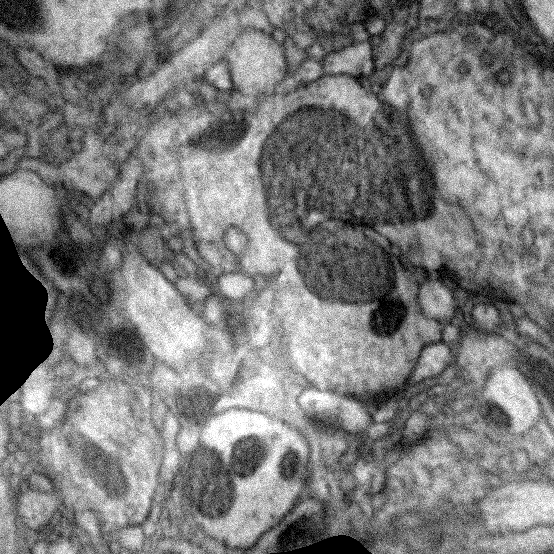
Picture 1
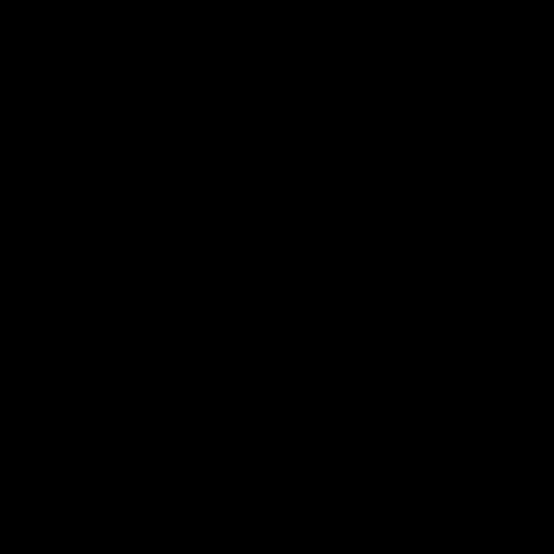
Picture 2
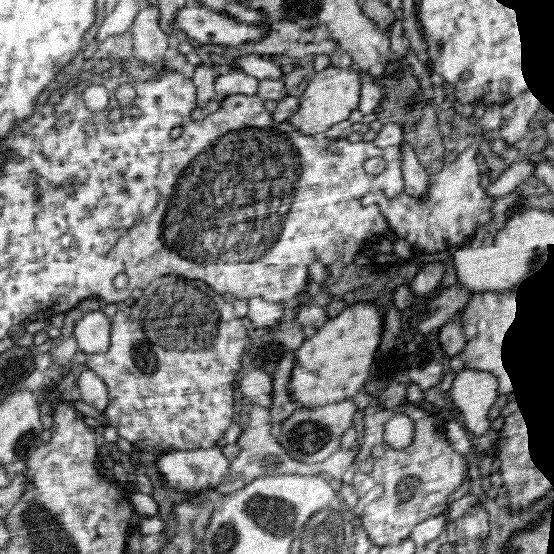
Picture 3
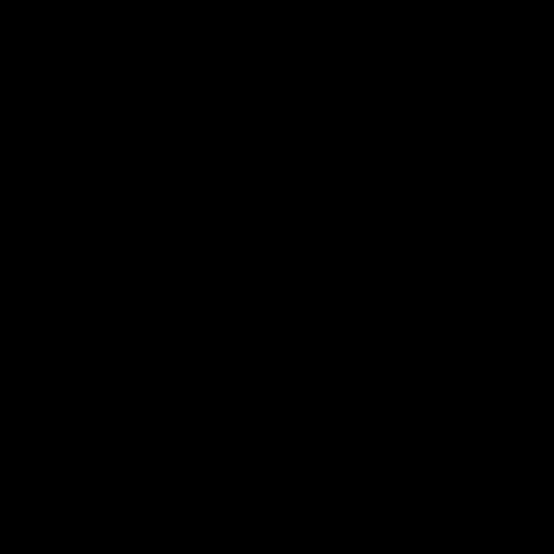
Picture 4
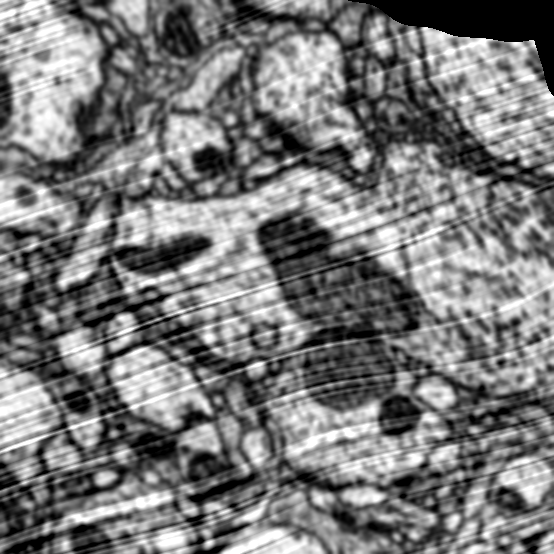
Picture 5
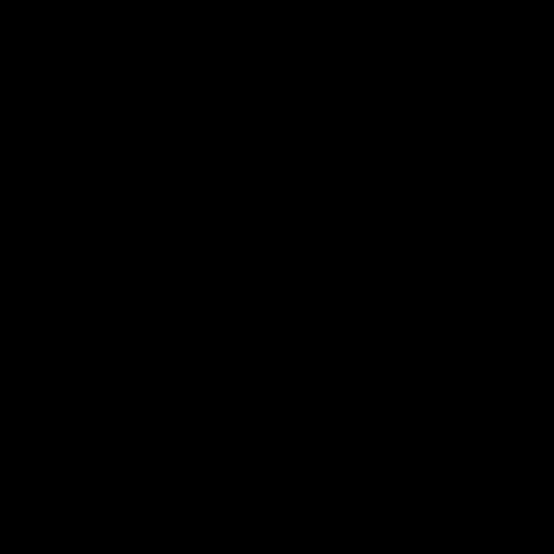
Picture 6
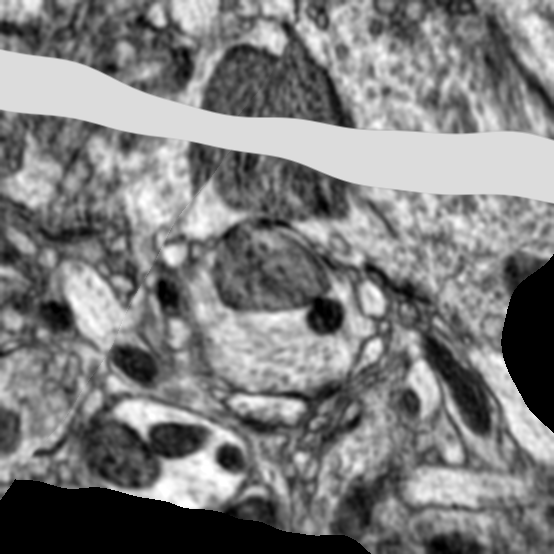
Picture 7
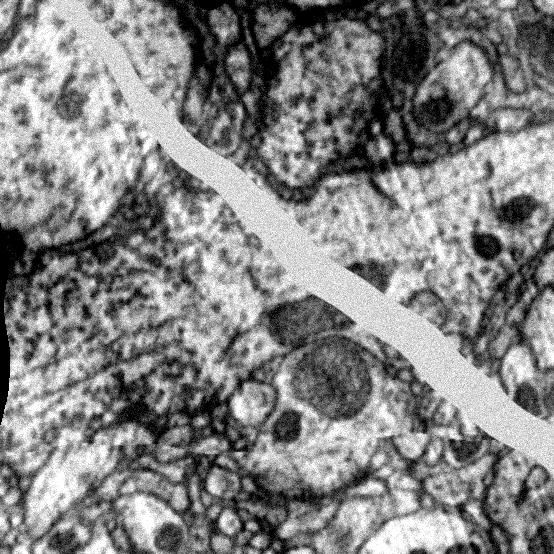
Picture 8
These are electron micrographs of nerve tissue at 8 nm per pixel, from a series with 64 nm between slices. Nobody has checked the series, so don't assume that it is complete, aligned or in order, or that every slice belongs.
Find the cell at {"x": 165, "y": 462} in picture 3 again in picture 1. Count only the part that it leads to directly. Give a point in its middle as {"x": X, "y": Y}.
{"x": 323, "y": 405}

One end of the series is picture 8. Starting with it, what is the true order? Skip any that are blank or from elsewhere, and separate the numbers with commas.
8, 5, 1, 7, 3

